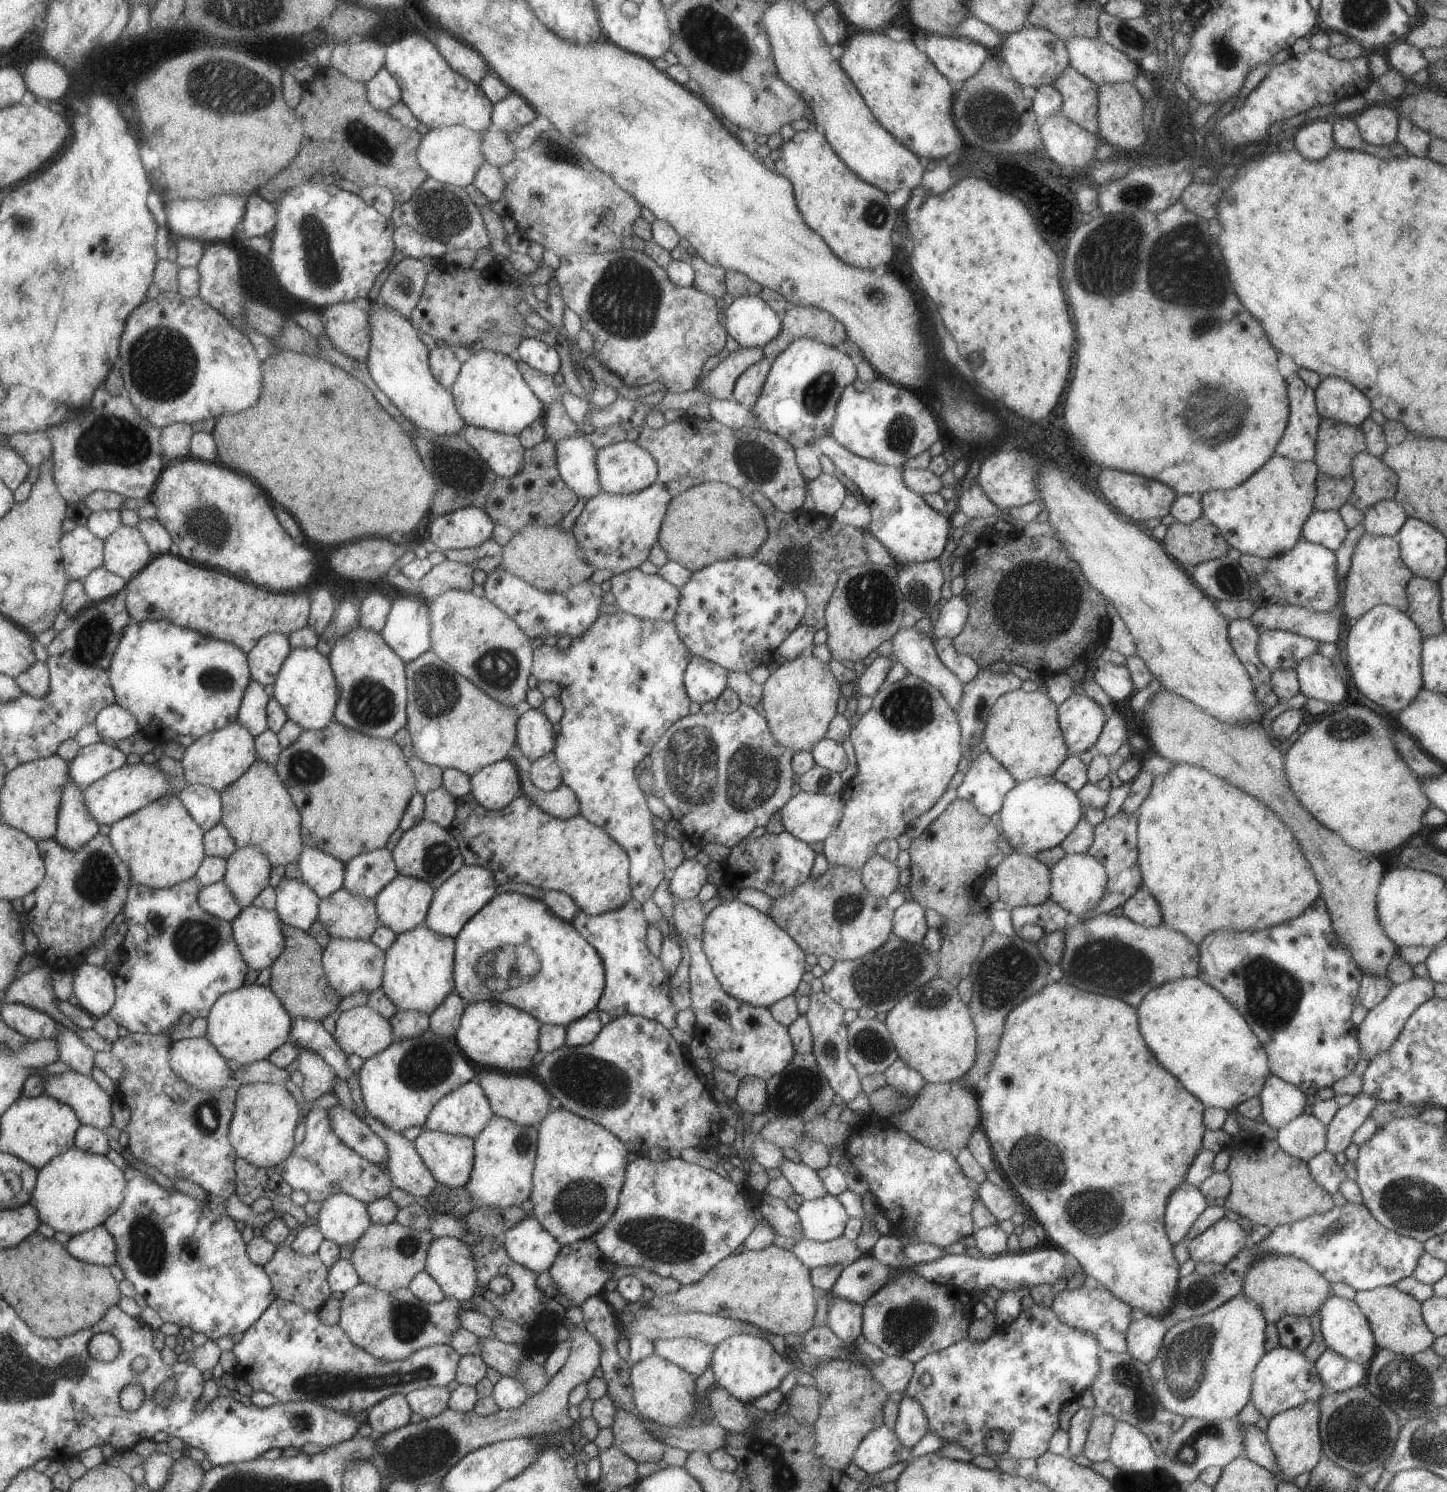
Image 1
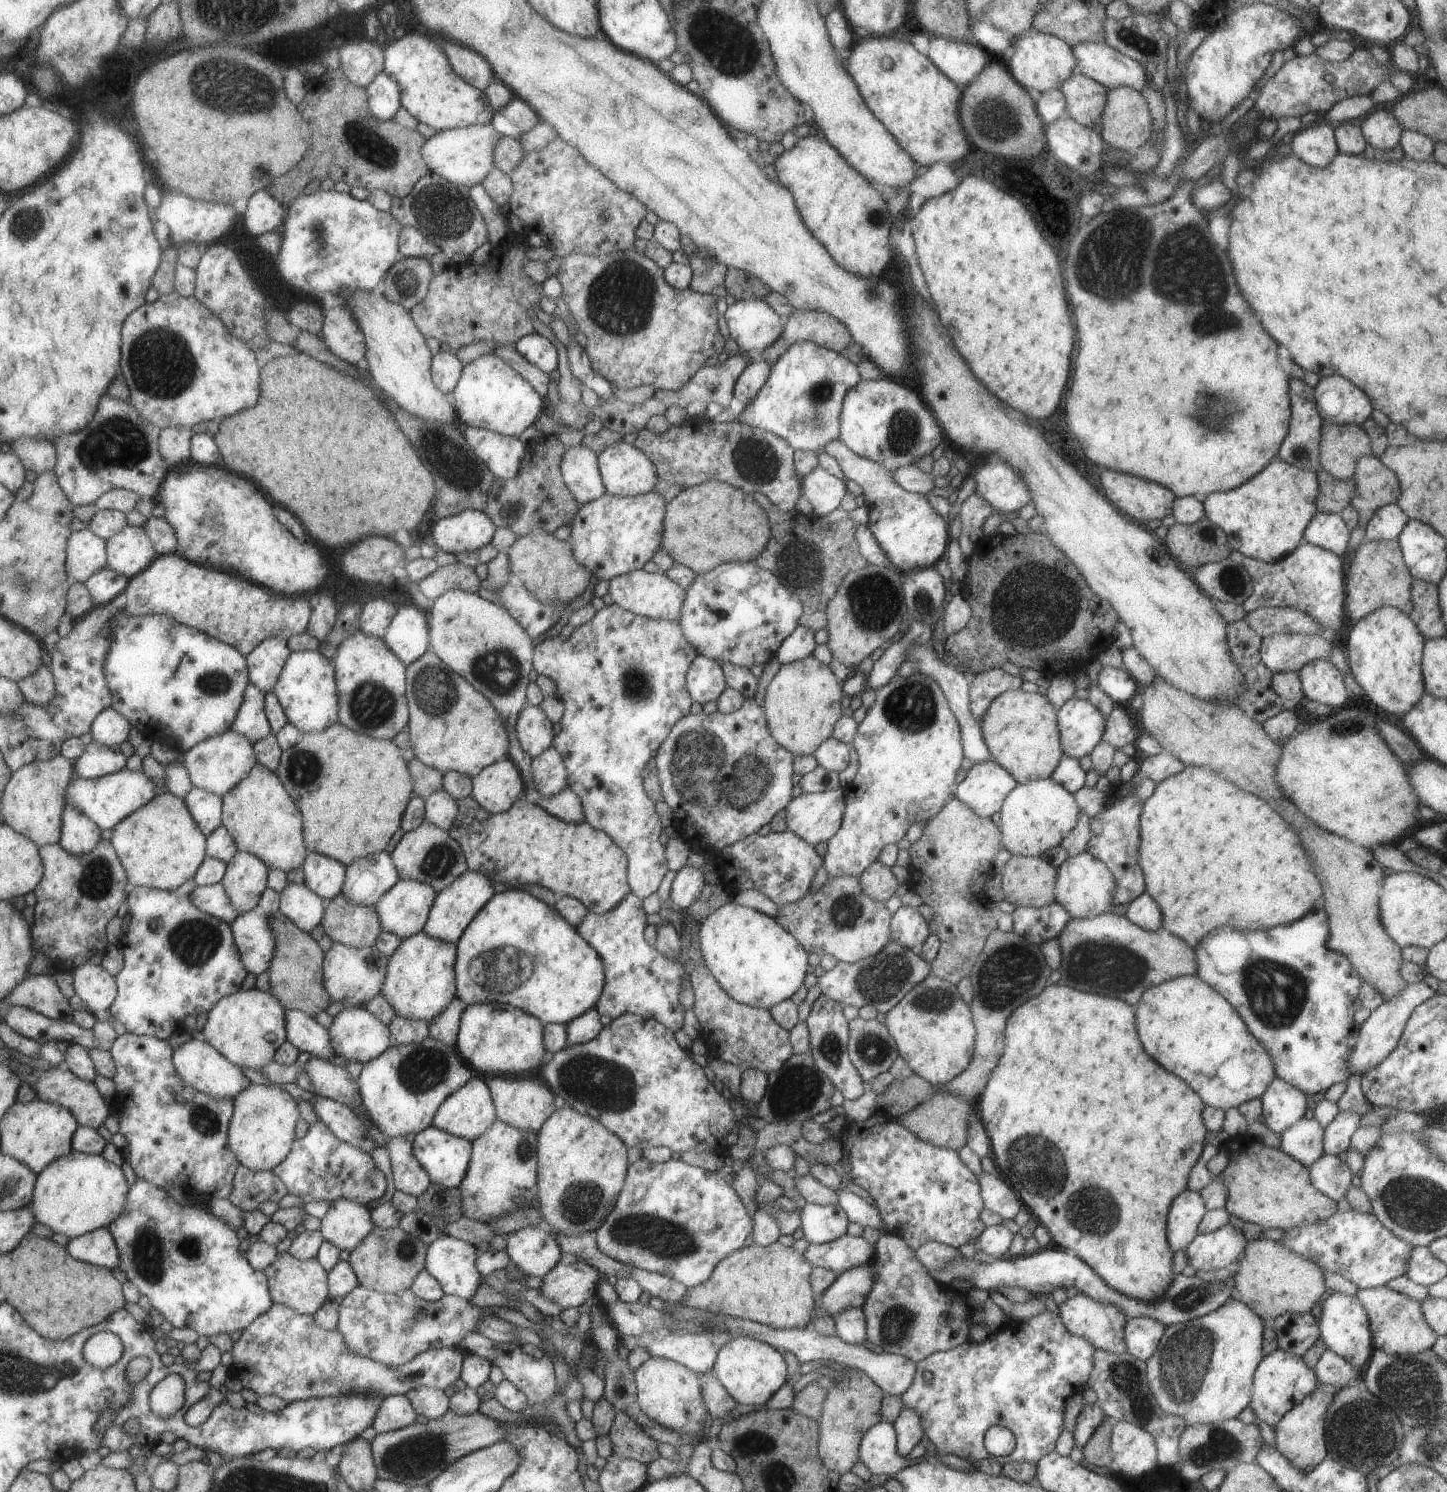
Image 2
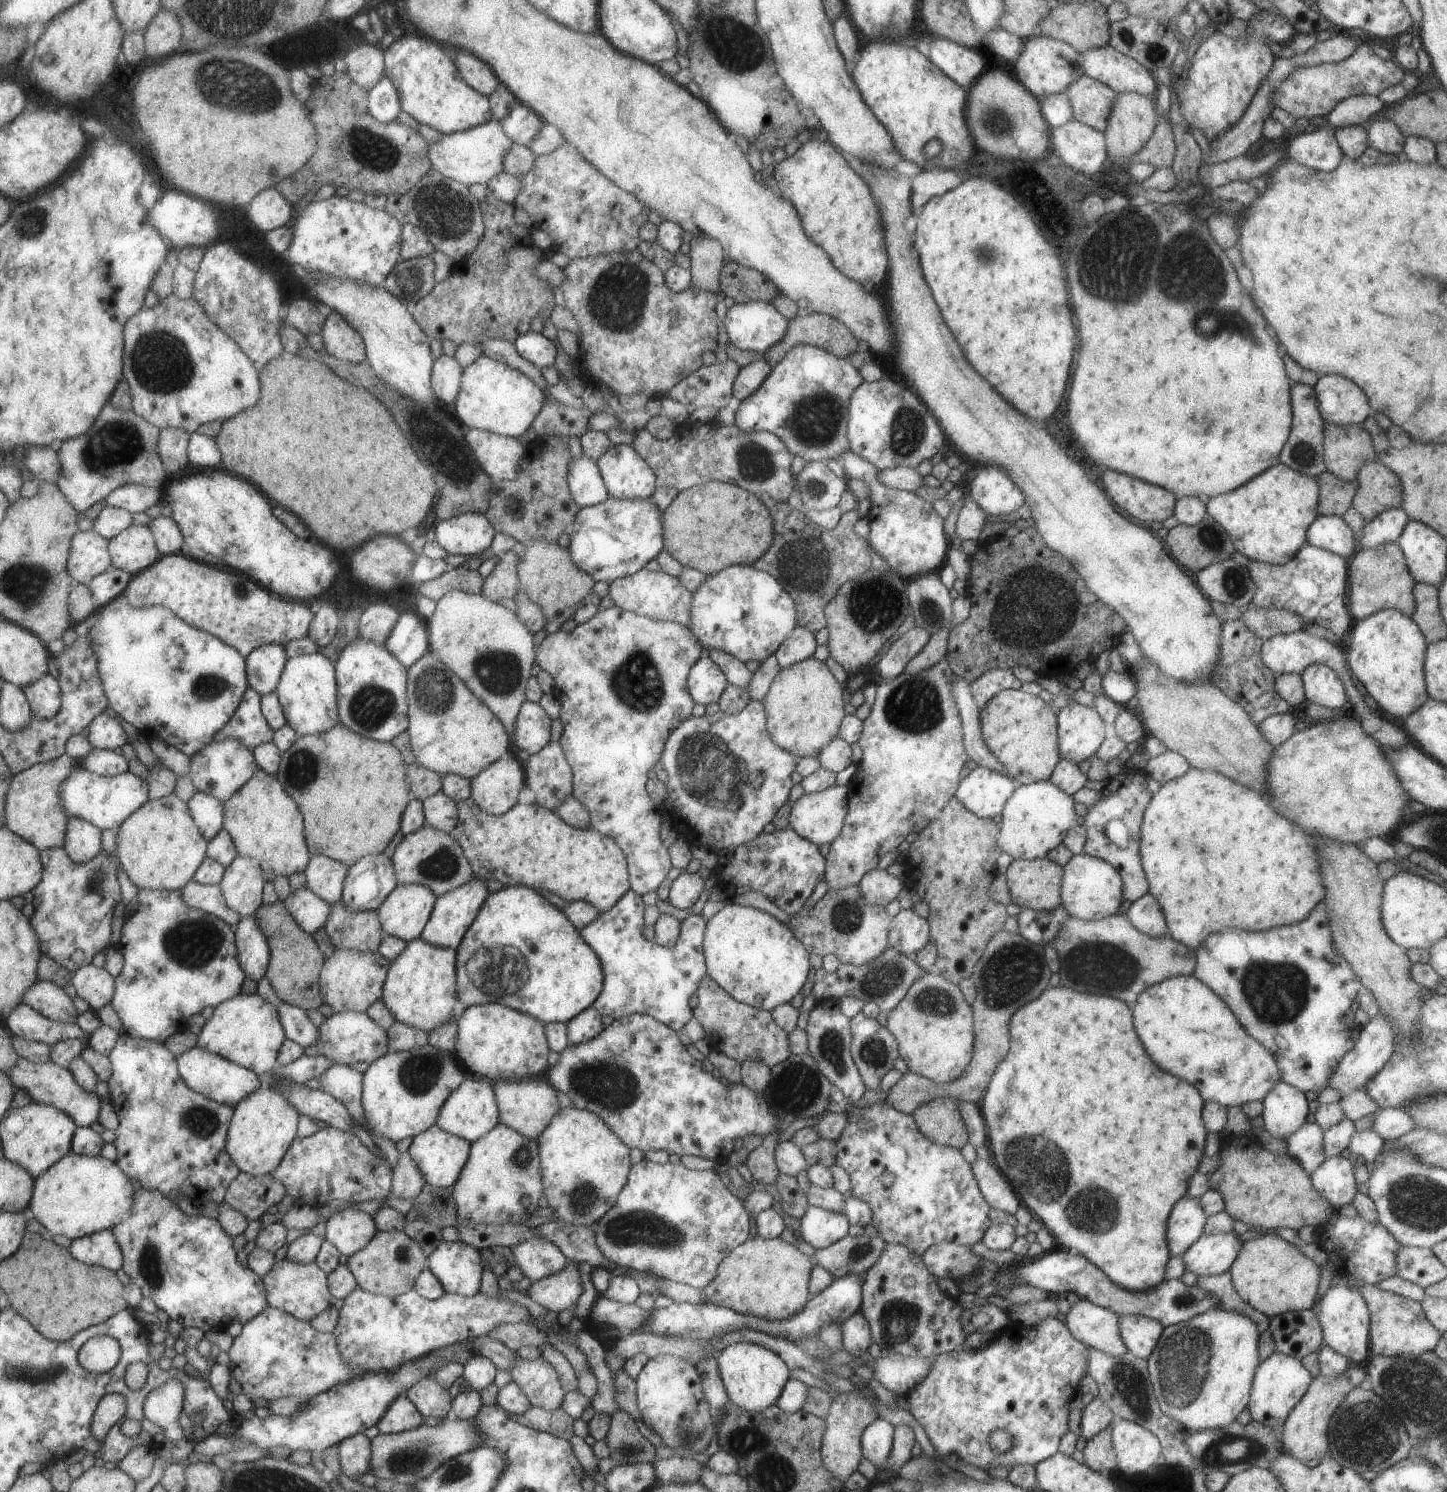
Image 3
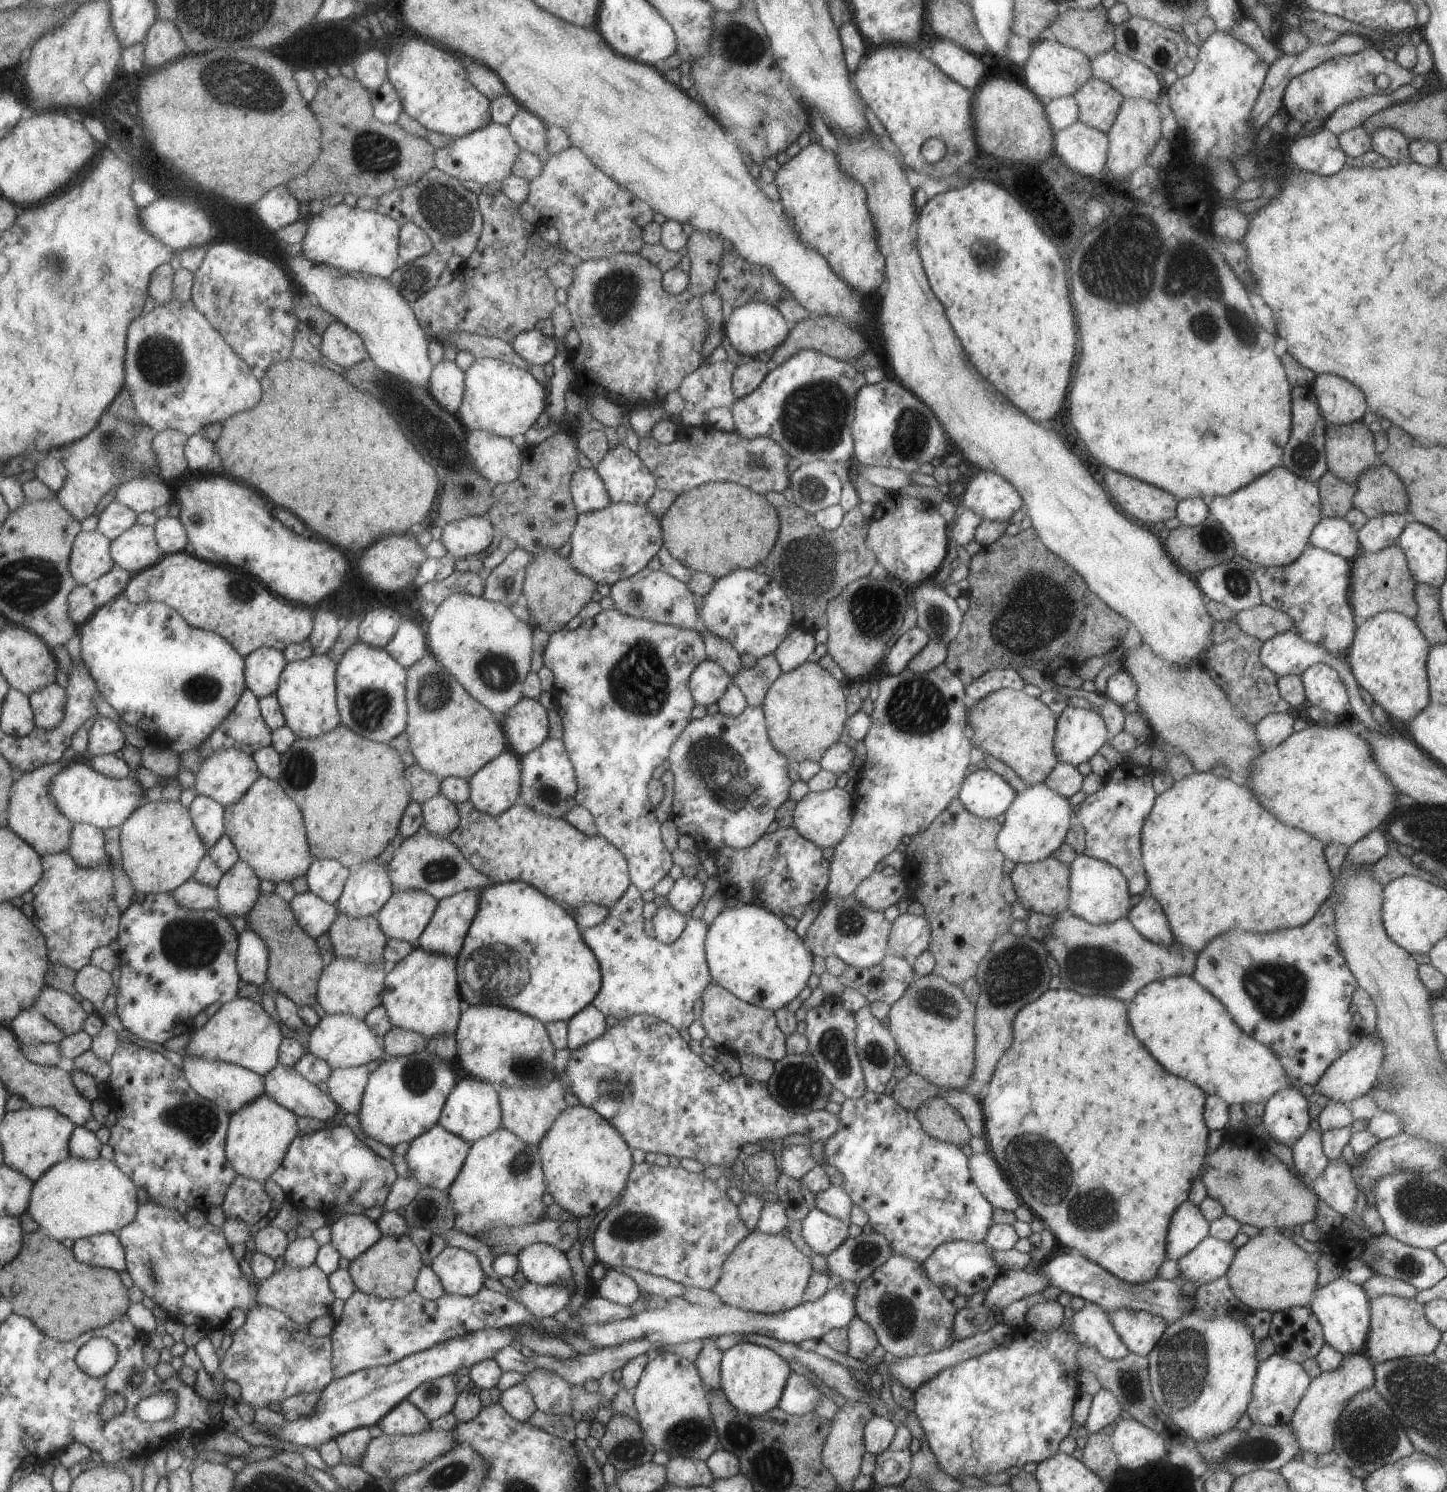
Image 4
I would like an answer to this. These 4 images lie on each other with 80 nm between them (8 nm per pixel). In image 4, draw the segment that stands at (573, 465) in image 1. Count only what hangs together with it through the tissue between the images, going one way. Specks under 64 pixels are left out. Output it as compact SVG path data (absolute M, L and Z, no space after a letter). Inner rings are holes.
M578 468L571 477L570 495L578 513L598 511L609 506L611 499L596 470Z

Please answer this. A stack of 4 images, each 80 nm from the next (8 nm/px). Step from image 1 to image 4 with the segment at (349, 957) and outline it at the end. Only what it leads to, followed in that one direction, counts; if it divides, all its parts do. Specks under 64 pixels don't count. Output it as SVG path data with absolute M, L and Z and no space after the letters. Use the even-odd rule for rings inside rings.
M334 959L322 968L316 984L316 1002L326 1015L346 1014L363 1021L370 1010L382 1004L383 960L363 964L353 959Z

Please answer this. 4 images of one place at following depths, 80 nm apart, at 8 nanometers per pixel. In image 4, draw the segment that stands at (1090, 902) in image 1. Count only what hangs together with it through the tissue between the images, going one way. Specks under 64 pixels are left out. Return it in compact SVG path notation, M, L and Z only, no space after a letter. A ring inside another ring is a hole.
M1083 853L1077 855L1068 865L1070 866L1068 914L1078 916L1092 925L1112 923L1128 916L1131 894L1127 879L1117 867L1098 858L1085 856Z

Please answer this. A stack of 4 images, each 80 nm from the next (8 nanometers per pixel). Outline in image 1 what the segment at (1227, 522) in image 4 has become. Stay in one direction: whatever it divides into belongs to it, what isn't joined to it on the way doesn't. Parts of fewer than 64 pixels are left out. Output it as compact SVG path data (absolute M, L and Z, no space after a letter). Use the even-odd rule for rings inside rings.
M1275 455L1232 489L1204 492L1202 516L1218 528L1229 548L1268 559L1291 550L1302 538L1305 519L1314 511L1317 467Z

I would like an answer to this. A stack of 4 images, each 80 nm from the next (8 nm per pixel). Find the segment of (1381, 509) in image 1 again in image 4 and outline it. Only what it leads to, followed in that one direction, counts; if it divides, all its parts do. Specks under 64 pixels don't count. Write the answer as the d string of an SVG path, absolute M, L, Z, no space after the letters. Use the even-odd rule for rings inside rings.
M1395 513L1367 519L1357 531L1361 551L1376 553L1397 544L1398 536L1407 523L1404 516Z

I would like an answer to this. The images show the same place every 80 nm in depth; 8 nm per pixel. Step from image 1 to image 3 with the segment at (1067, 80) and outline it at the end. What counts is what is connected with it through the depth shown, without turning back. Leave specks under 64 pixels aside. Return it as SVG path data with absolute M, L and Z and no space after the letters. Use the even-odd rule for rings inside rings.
M1083 75L1072 82L1064 92L1070 100L1076 121L1103 132L1116 97L1116 92L1106 84Z

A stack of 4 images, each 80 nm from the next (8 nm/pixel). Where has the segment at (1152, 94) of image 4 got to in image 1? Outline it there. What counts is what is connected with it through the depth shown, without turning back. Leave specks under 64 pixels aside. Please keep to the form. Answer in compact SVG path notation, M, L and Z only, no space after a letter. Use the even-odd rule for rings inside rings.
M1071 37L1063 40L1069 67L1086 76L1096 85L1131 83L1141 73L1136 61L1125 56L1110 44L1095 37Z

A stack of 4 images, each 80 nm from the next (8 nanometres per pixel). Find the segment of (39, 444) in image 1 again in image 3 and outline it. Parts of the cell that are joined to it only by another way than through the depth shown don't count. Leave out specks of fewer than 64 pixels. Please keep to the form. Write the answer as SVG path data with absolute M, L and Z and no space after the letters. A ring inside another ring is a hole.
M31 445L25 448L25 464L37 478L59 485L62 462L57 446Z

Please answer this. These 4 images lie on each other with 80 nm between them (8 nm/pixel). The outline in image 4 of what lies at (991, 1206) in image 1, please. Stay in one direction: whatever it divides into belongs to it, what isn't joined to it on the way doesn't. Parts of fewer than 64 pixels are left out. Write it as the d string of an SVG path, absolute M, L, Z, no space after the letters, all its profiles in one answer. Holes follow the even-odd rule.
M988 1150L968 1156L968 1169L971 1180L994 1209L1013 1212L1019 1206L1018 1194Z

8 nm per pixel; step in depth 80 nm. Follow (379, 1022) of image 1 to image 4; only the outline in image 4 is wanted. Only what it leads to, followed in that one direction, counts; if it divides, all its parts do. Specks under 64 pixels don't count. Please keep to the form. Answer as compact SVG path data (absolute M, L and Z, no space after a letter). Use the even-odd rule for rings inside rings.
M346 1014L324 1015L308 1034L311 1055L325 1061L333 1069L344 1069L367 1064L371 1060L384 1058L382 1037L369 1030L365 1021Z

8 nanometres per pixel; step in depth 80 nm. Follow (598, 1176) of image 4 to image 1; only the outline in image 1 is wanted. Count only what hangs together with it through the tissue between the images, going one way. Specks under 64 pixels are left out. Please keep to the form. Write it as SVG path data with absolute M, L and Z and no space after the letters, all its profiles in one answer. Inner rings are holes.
M563 1108L547 1113L537 1129L529 1198L533 1203L531 1216L561 1246L589 1239L617 1206L628 1151L614 1134L596 1122Z

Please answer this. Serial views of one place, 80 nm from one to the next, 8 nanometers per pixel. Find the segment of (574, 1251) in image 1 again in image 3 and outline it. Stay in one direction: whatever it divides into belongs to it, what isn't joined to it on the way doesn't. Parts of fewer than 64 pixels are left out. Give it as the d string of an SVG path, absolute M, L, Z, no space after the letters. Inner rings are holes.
M568 1261L558 1273L531 1282L526 1289L527 1296L542 1307L544 1312L548 1310L558 1313L563 1309L571 1309L583 1292L578 1265L577 1262Z

